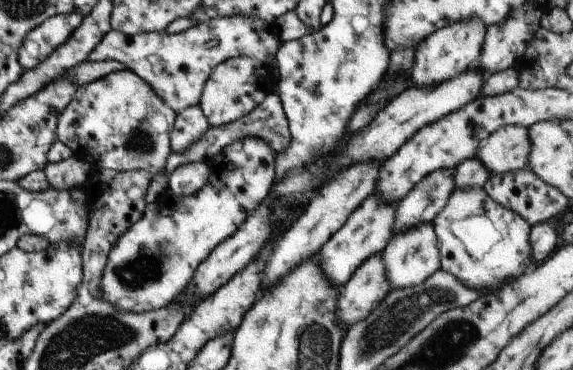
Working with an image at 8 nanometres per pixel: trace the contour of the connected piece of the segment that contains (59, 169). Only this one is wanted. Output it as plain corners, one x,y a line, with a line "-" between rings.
73,155
59,162
48,162
44,171
50,187
62,192
77,186
85,187
86,177
91,168
91,163
80,161

